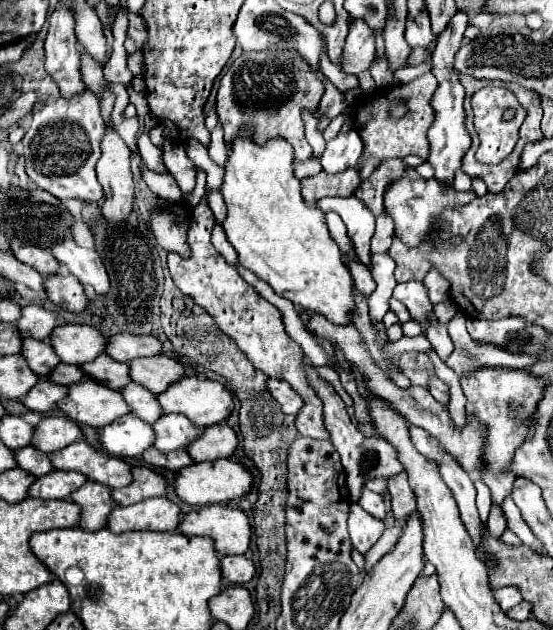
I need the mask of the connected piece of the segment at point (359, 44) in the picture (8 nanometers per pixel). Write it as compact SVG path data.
M351 22L349 36L343 46L341 70L347 74L359 74L361 70L369 70L375 58L375 38L373 30L363 22Z

